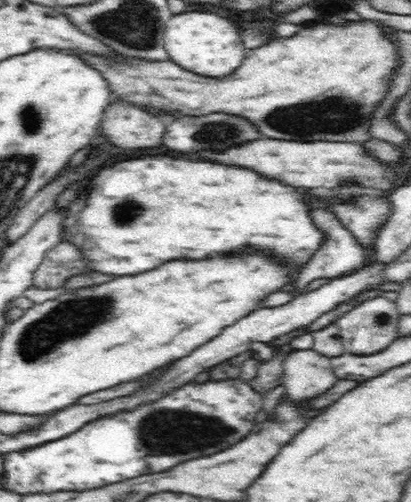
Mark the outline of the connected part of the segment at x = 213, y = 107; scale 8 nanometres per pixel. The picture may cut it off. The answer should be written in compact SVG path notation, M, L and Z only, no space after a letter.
M354 22L350 26L318 26L314 30L302 30L294 38L279 38L272 43L252 48L242 60L242 68L234 76L222 76L222 80L198 76L184 68L178 68L172 60L145 60L126 57L115 52L110 57L84 55L80 50L66 51L75 54L90 66L96 67L105 77L108 89L115 100L130 103L156 114L182 114L182 116L208 116L210 112L234 112L234 116L246 116L262 128L264 136L282 140L313 140L366 142L372 138L367 126L375 104L386 94L387 80L394 68L394 46L390 40L382 40L380 26L374 22Z

